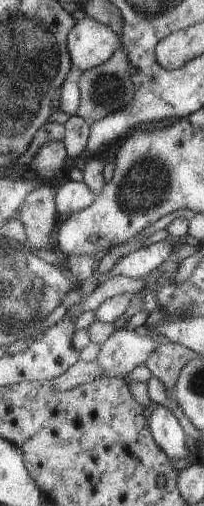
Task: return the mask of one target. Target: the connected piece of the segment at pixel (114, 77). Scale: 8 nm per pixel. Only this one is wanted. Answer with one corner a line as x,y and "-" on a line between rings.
121,43
121,46
116,50
112,59
91,70
83,71
79,79
81,104
77,114
92,125
100,121
100,119
104,119
107,115
115,114
116,111
123,110
124,107
129,106
134,94
136,94
136,87
132,81
130,66
131,61

